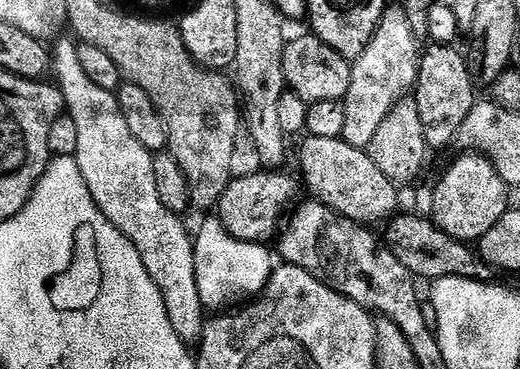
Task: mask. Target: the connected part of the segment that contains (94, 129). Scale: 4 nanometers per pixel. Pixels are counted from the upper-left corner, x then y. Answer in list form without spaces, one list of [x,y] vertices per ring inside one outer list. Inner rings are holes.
[[[62,42],[54,50],[53,73],[56,77],[68,116],[72,118],[76,128],[76,149],[74,155],[78,162],[79,170],[86,180],[87,188],[94,198],[104,217],[119,230],[138,250],[146,270],[152,281],[158,286],[162,298],[166,302],[166,314],[170,318],[170,326],[182,338],[185,344],[192,346],[199,341],[204,332],[206,323],[206,309],[199,298],[198,286],[195,282],[195,250],[193,248],[193,237],[188,234],[184,221],[179,215],[174,214],[164,207],[158,195],[156,177],[154,176],[154,156],[148,152],[138,138],[130,131],[126,118],[122,115],[121,107],[118,106],[115,93],[102,90],[95,86],[90,78],[82,71],[79,65],[77,45],[73,42]]]

